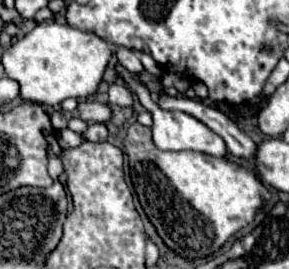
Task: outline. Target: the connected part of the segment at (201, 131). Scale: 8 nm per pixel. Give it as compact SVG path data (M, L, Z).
M120 64L114 66L116 68L116 74L118 78L122 78L126 82L126 86L130 90L134 90L134 94L138 96L140 104L152 114L154 118L154 124L152 124L152 136L154 136L154 144L160 148L160 150L194 150L194 152L204 152L204 154L212 154L212 156L226 156L226 144L224 140L214 134L212 130L208 130L208 126L204 126L200 120L192 118L190 114L184 114L184 112L170 112L170 110L162 110L158 108L152 98L150 98L150 92L136 80L136 76L132 76L128 70L124 70Z

